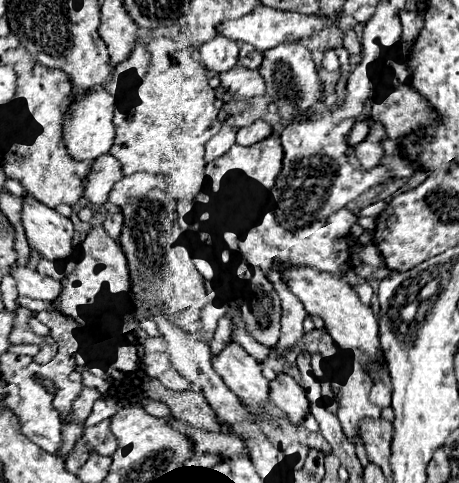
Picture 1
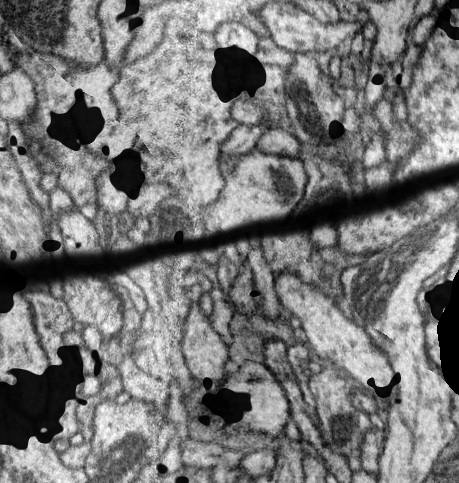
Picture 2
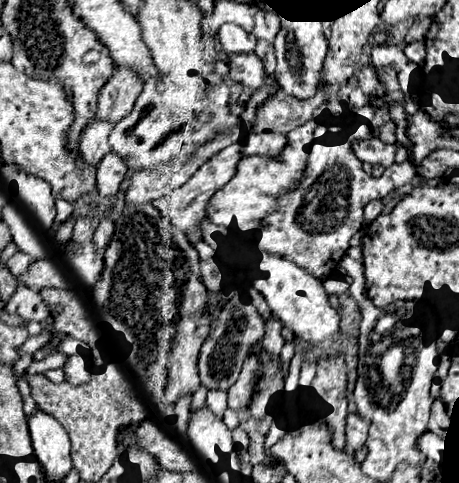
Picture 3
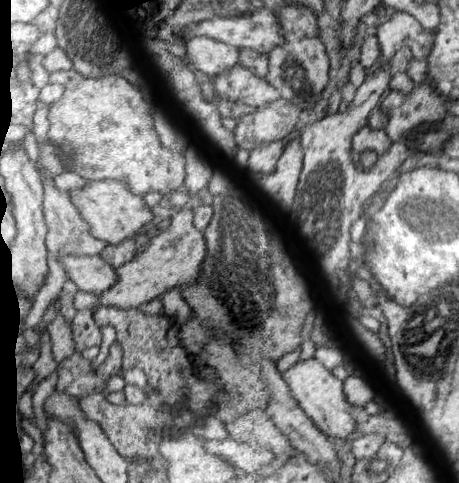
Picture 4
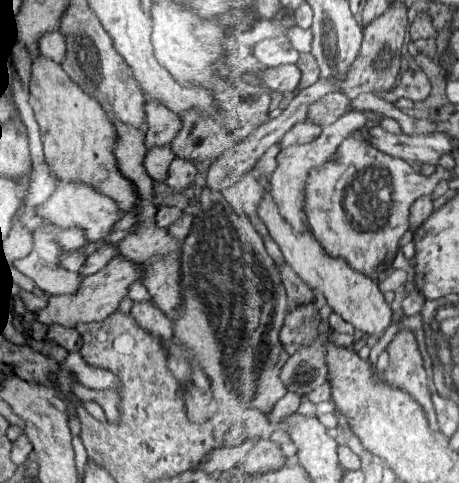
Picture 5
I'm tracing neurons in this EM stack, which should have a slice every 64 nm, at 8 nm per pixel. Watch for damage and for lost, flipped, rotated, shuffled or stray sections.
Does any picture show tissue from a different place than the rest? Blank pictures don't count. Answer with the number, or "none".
none

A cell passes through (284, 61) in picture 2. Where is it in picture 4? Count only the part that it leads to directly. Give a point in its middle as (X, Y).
(256, 62)

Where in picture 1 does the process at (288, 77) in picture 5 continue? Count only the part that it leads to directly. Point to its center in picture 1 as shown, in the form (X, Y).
(246, 84)

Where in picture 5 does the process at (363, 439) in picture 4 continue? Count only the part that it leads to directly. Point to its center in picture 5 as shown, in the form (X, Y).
(353, 480)

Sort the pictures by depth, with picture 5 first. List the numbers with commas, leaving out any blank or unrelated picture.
5, 3, 4, 1, 2

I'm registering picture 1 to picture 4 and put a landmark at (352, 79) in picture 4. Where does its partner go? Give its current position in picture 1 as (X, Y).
(339, 76)

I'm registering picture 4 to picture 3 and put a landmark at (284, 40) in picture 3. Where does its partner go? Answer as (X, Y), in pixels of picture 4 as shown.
(277, 45)

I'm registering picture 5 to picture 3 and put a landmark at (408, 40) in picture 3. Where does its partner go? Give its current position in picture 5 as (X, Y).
(443, 32)

